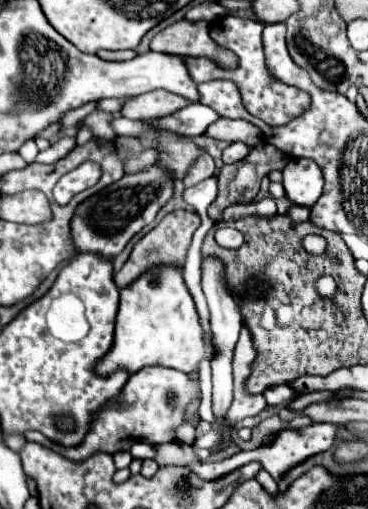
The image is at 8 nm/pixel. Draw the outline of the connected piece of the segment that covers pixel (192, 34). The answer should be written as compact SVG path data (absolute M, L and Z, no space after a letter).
M178 20L152 38L150 50L182 56L206 56L227 69L238 66L238 58L234 56L234 52L224 50L222 46L218 48L218 44L210 38L208 22Z

